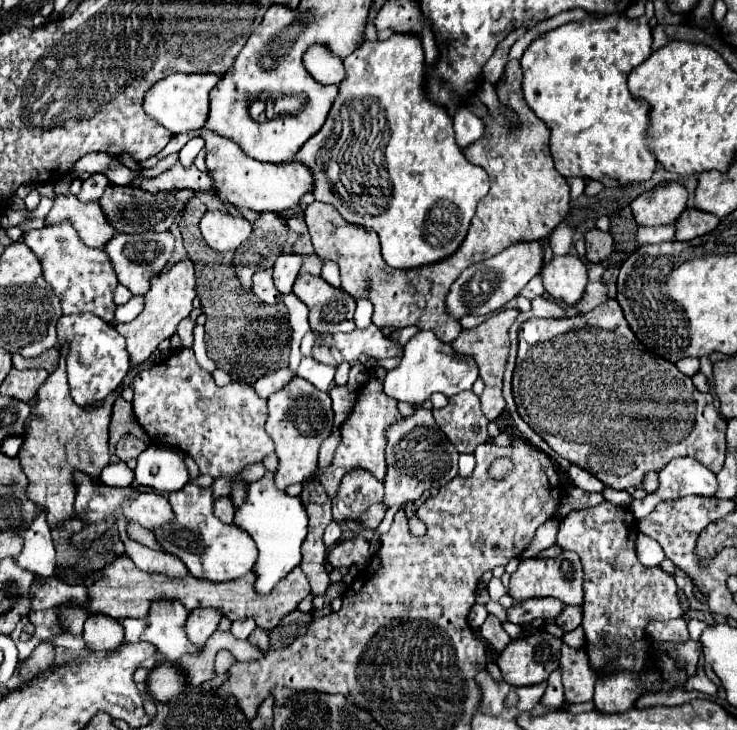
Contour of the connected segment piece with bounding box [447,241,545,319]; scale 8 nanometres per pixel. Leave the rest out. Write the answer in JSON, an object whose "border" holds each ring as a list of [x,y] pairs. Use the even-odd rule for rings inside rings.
{"border":[[[539,241],[531,243],[517,243],[509,249],[501,251],[499,255],[485,259],[481,263],[473,263],[467,267],[461,277],[451,285],[451,291],[447,295],[447,309],[453,317],[461,319],[463,315],[487,315],[497,309],[501,309],[507,301],[519,295],[519,291],[541,271],[545,249]]]}

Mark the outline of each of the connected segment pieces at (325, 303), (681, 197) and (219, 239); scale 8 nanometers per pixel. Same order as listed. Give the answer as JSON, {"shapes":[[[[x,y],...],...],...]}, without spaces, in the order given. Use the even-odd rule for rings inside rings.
{"shapes":[[[[299,275],[295,285],[293,285],[293,293],[309,307],[309,323],[311,323],[311,329],[315,333],[339,333],[339,331],[355,331],[355,321],[353,321],[353,315],[355,315],[355,299],[343,291],[343,289],[337,289],[333,285],[329,285],[323,277],[315,277],[315,275]]],[[[663,183],[639,195],[633,203],[633,217],[639,225],[673,225],[687,207],[687,189],[681,183]]],[[[207,211],[199,227],[205,243],[215,251],[235,251],[251,235],[247,219],[223,211]]]]}

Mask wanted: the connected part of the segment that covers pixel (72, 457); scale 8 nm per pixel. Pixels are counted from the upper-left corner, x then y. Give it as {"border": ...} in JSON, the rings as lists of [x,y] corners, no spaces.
{"border":[[[61,347],[61,359],[57,369],[47,377],[41,389],[35,395],[33,403],[33,417],[25,427],[25,439],[19,451],[19,459],[23,471],[29,479],[27,497],[37,503],[39,507],[47,509],[47,523],[49,527],[61,525],[65,519],[73,517],[73,503],[75,503],[75,485],[71,473],[75,469],[87,471],[91,477],[99,475],[105,465],[109,465],[109,423],[113,413],[113,403],[117,395],[123,391],[123,383],[105,397],[105,401],[97,409],[83,409],[77,407],[69,393],[67,383],[67,365],[65,357],[69,347]]]}

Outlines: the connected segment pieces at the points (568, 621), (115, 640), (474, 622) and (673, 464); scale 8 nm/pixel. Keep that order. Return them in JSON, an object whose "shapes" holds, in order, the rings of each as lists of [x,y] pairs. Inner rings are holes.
{"shapes":[[[[565,607],[565,609],[561,611],[561,615],[557,615],[555,623],[557,623],[563,631],[573,631],[573,629],[579,627],[581,621],[583,621],[581,611],[583,611],[581,607]]],[[[91,613],[85,621],[83,641],[91,653],[113,653],[123,645],[121,623],[113,617]]],[[[475,605],[473,609],[471,609],[471,617],[469,617],[469,625],[473,627],[473,629],[479,629],[481,627],[481,623],[487,619],[487,609],[485,609],[485,605]]],[[[677,457],[671,459],[665,469],[659,471],[659,487],[653,493],[647,493],[645,499],[633,501],[631,513],[635,519],[647,517],[657,503],[665,499],[679,499],[685,495],[703,495],[713,497],[717,491],[717,479],[715,473],[705,471],[701,463],[689,459],[689,457]]]]}

